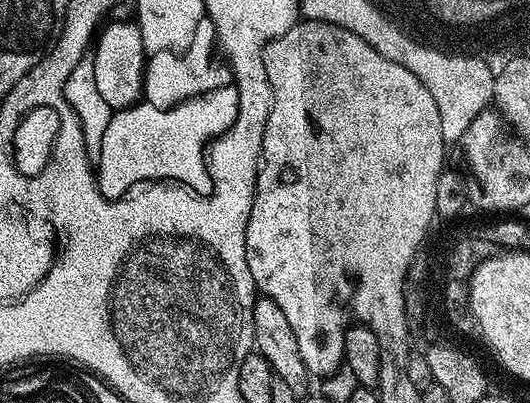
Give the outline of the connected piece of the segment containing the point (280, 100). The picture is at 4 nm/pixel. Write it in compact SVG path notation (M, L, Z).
M298 20L297 24L291 27L291 31L269 42L263 55L263 63L267 79L271 83L273 102L269 122L263 131L255 199L251 203L251 217L247 219L245 232L245 254L247 267L251 267L253 284L264 296L275 299L275 303L279 303L279 308L287 315L287 323L291 323L295 331L303 363L314 378L325 377L337 368L342 368L344 333L354 323L368 325L378 336L379 357L410 357L411 334L409 320L405 314L405 290L399 287L399 283L404 282L410 274L405 268L405 261L409 261L409 253L413 253L413 245L417 245L417 237L421 237L421 229L425 229L429 213L437 213L435 183L439 183L439 175L446 165L446 156L441 152L445 140L443 127L439 123L439 107L435 107L431 91L427 91L427 87L423 87L423 83L419 83L419 79L415 79L415 75L411 75L407 67L381 57L379 51L359 39L359 35L348 33L343 27L335 27L331 23Z

